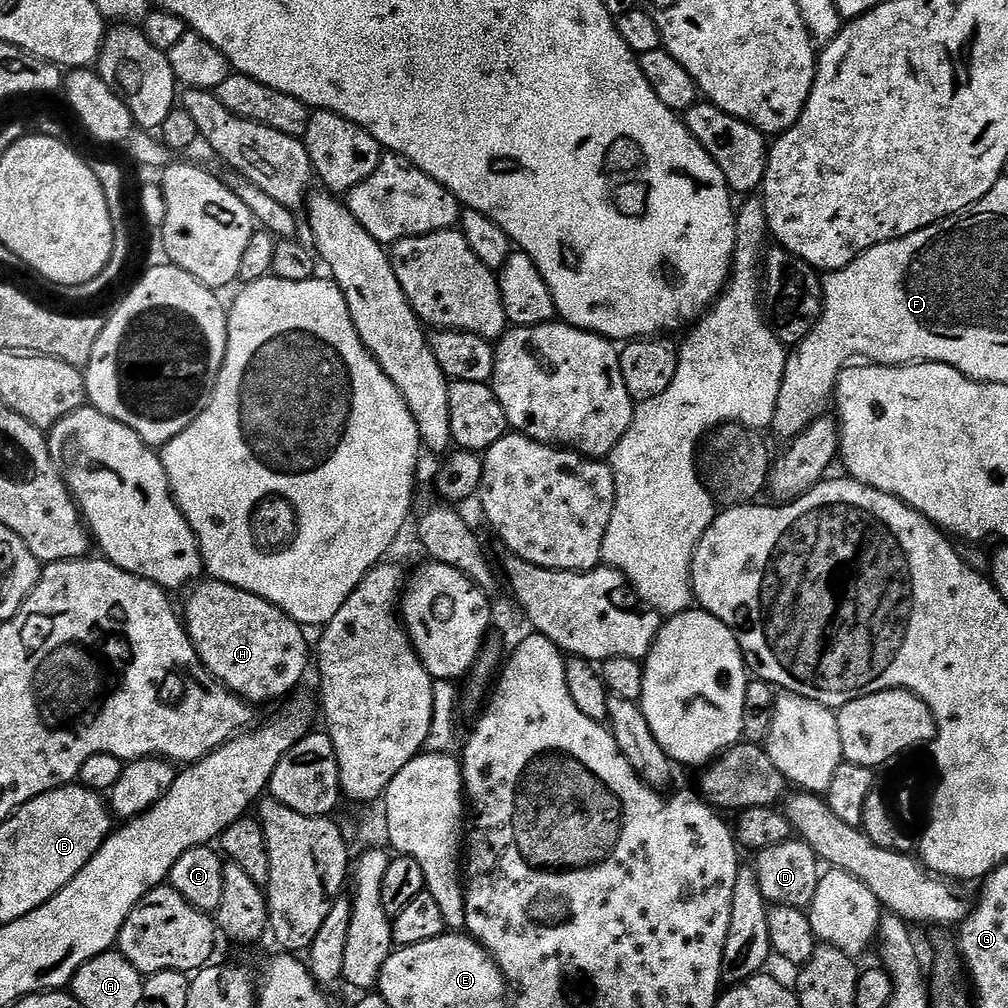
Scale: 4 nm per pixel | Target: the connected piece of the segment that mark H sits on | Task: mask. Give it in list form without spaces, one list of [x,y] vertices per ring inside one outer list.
[[[197,579],[187,592],[184,612],[182,608],[182,623],[188,630],[188,637],[192,639],[198,658],[215,680],[220,681],[241,700],[247,700],[256,706],[262,700],[274,700],[299,686],[308,664],[310,668],[310,644],[308,648],[308,640],[304,637],[305,629],[301,625],[295,624],[287,614],[278,610],[278,606],[221,580]]]

